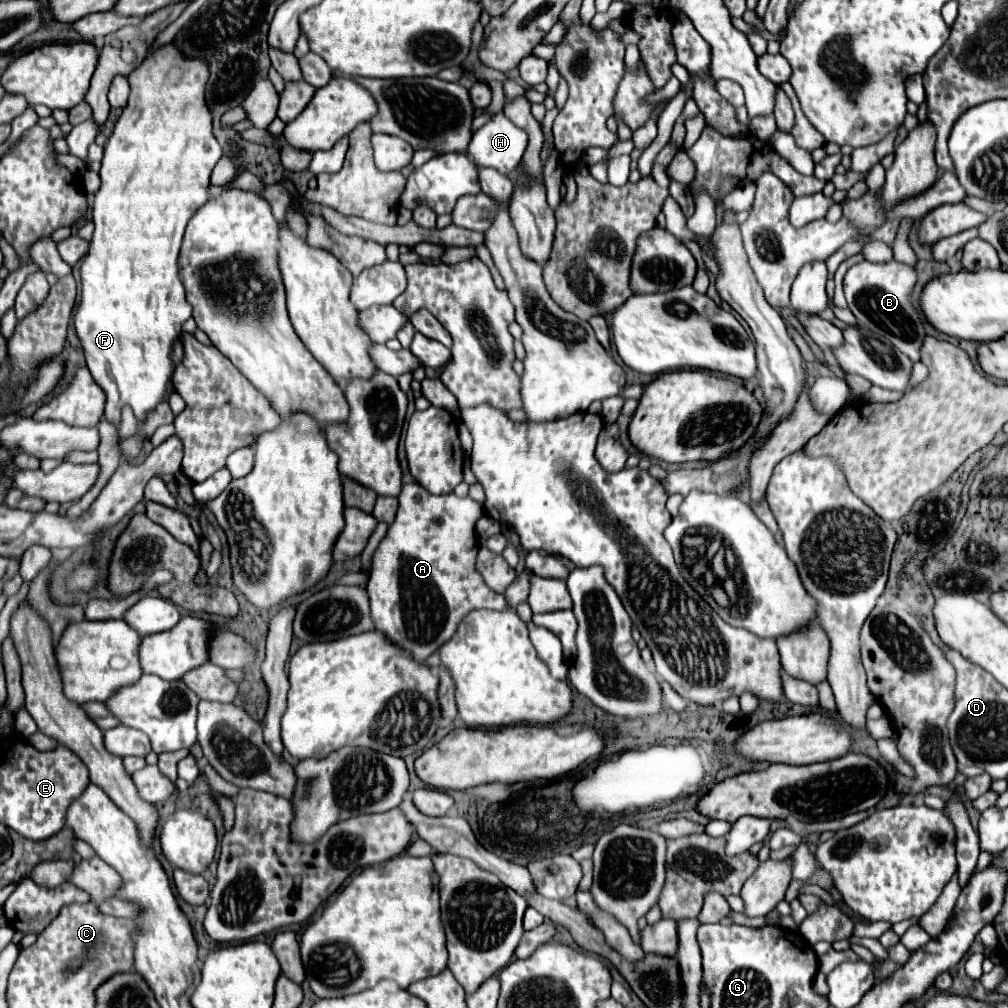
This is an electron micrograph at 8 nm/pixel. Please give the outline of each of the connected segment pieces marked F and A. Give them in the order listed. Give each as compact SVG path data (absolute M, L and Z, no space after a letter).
M170 42L164 44L160 48L156 48L152 54L146 56L146 60L140 64L140 68L136 68L130 76L128 82L132 86L132 94L128 100L128 106L122 110L112 136L108 138L106 146L104 146L104 158L102 158L102 170L100 170L100 178L102 178L102 186L94 196L94 206L92 206L92 214L94 214L94 236L92 236L92 244L88 254L82 258L82 266L80 266L80 278L82 278L82 298L74 316L74 326L76 332L82 340L82 348L86 352L86 364L88 370L92 372L94 380L98 382L98 386L106 392L106 412L104 418L110 420L112 424L118 426L120 422L120 412L122 406L128 404L134 414L144 420L146 414L150 410L154 410L164 398L166 398L166 384L174 374L174 366L170 360L172 354L172 346L174 342L180 338L182 334L182 322L188 320L192 316L192 306L186 302L184 298L184 286L180 282L178 276L178 252L180 252L180 242L184 236L184 228L188 224L188 220L194 216L194 212L208 200L208 186L210 186L210 172L216 166L216 162L222 158L222 146L218 144L218 140L212 134L212 114L210 108L204 100L204 90L206 90L206 82L210 76L210 68L208 68L208 60L204 58L188 58L180 52L180 48Z
M408 482L398 496L398 512L396 520L388 526L386 536L380 540L380 546L372 558L372 570L368 580L368 596L372 608L372 620L376 630L384 632L392 642L404 646L412 652L414 660L424 662L440 644L448 642L460 620L472 610L490 608L490 610L504 610L506 600L502 594L492 592L480 572L476 572L476 552L478 542L474 534L474 526L478 518L484 514L482 506L468 498L458 498L456 494L434 496L418 482Z

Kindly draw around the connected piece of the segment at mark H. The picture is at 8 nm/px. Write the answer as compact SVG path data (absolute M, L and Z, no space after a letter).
M498 112L488 124L474 132L468 146L468 156L472 156L478 166L494 168L506 176L520 164L526 142L526 132Z

